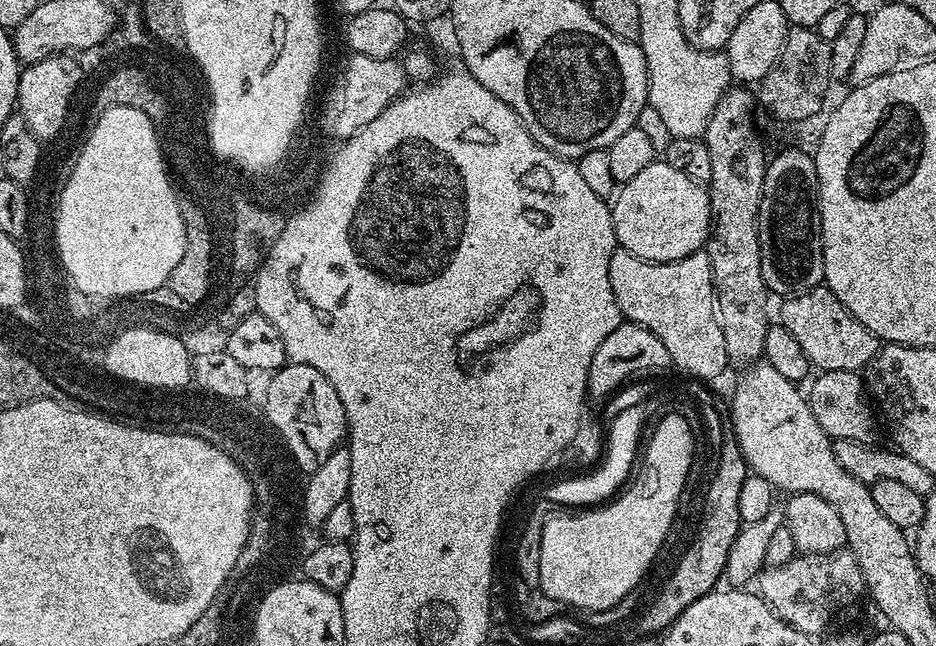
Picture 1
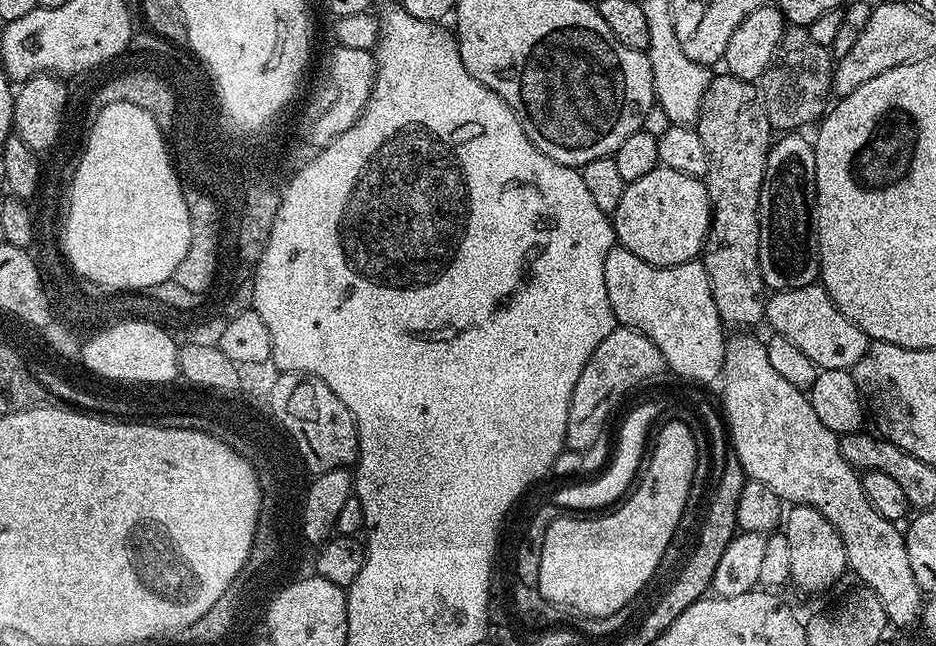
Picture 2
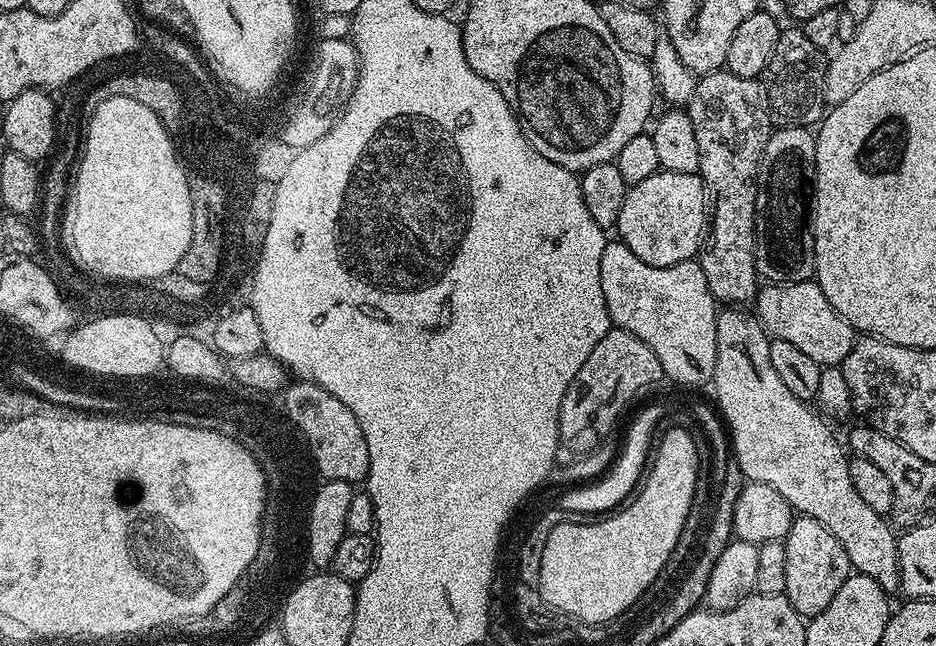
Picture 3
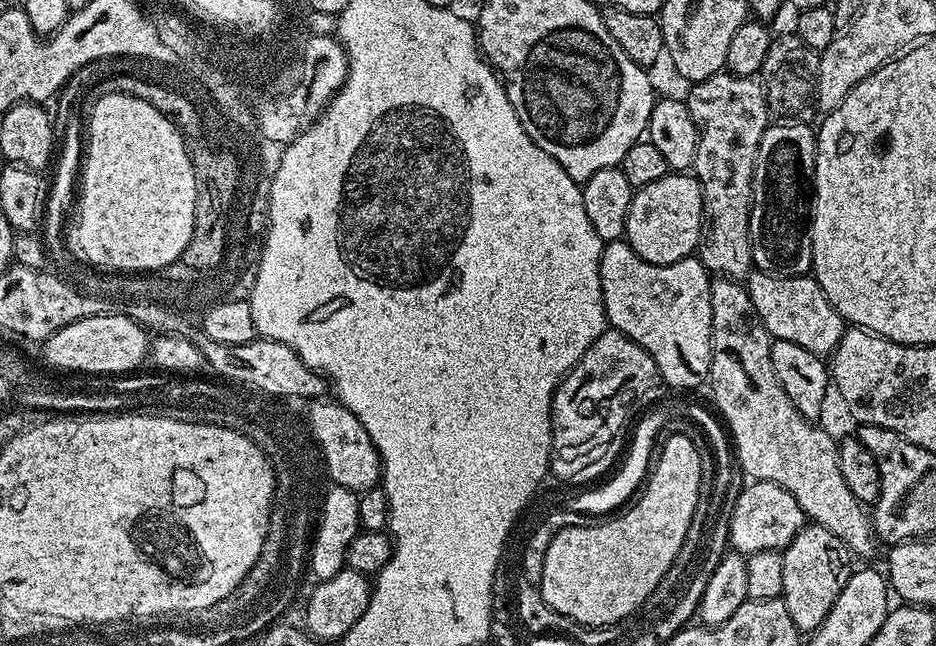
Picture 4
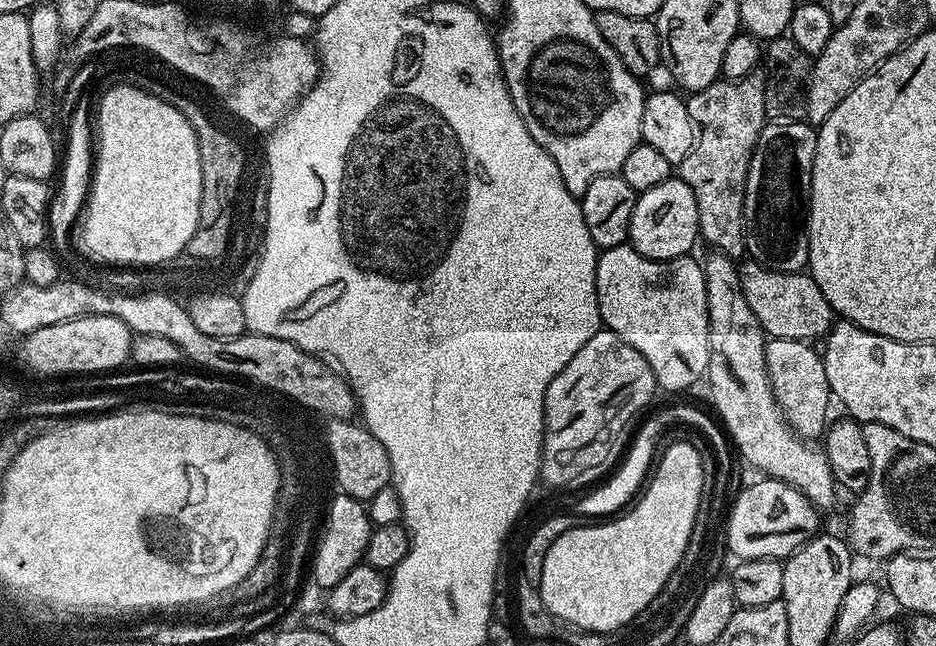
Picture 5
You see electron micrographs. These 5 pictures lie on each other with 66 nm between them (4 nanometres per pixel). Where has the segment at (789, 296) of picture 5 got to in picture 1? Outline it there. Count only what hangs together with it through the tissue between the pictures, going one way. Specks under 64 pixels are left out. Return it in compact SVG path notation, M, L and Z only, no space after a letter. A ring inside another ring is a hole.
M827 286L812 288L809 292L787 297L781 304L784 305L780 308L779 323L783 324L786 330L790 330L790 334L794 334L798 346L802 346L802 354L806 354L808 363L813 369L820 372L848 370L859 373L867 368L868 363L876 356L878 351L876 337L870 330L866 330L866 326L862 326L862 322L858 322L858 318L850 314L850 310L846 310L846 306L842 306L842 302L838 302L838 298Z

